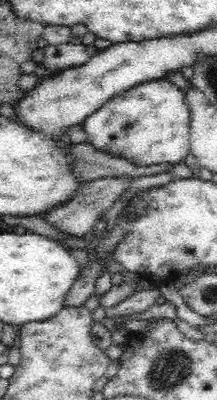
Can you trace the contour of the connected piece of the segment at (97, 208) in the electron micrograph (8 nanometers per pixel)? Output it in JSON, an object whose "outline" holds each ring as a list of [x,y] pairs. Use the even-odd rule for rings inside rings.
{"outline":[[[100,177],[90,180],[90,183],[78,189],[78,195],[74,199],[46,213],[46,223],[57,231],[84,236],[94,227],[97,218],[112,207],[130,187],[132,180],[130,177]]]}

